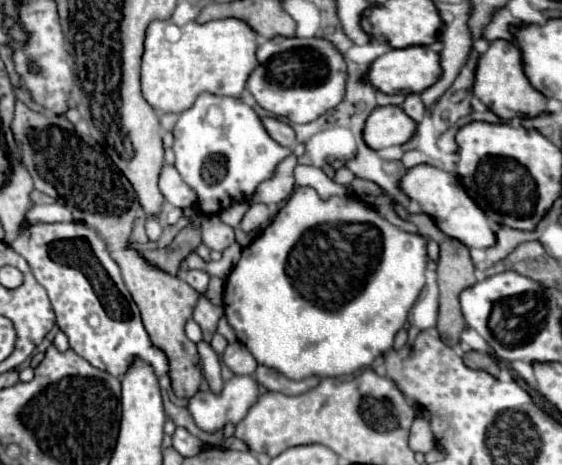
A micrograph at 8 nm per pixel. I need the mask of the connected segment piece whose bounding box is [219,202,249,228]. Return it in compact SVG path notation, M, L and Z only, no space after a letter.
M235 202L235 204L231 204L229 208L225 208L225 210L221 210L221 214L219 214L219 218L225 222L225 224L229 224L231 228L235 228L239 222L241 222L241 216L247 212L247 202Z

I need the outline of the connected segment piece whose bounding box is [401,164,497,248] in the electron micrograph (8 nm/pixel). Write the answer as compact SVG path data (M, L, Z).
M419 164L415 168L409 168L407 174L401 178L403 192L421 204L421 212L429 214L435 224L451 238L463 242L467 248L491 248L497 242L495 232L487 224L485 212L469 198L465 188L457 184L459 178L455 172L445 172L429 164Z

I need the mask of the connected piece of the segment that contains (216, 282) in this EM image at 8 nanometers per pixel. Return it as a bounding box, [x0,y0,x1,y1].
[205,276,225,304]

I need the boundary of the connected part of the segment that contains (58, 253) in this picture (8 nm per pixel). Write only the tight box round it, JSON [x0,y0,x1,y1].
[11,222,167,378]

